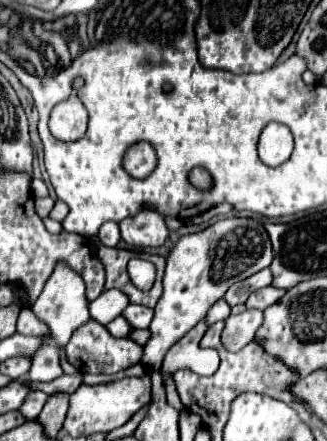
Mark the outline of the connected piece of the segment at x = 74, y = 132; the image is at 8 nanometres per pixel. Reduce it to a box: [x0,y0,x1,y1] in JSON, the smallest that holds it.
[49,95,88,141]

